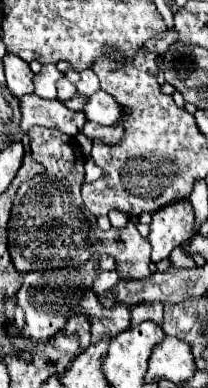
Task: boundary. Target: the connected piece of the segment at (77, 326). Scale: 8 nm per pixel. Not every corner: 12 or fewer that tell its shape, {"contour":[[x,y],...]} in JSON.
{"contour":[[86,315],[70,317],[62,333],[80,337],[80,351],[90,345]]}

